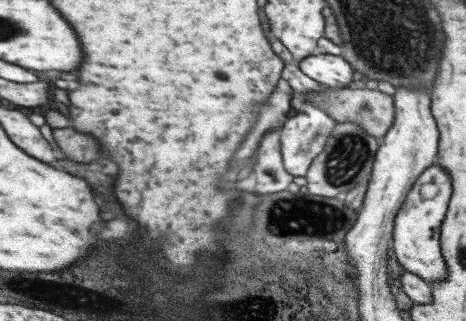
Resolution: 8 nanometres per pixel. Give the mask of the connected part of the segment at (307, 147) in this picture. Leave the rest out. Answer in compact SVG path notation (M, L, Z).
M296 63L284 64L282 77L293 91L293 96L290 96L290 107L295 109L297 114L287 118L287 121L279 129L280 151L283 152L284 167L289 174L296 177L305 177L309 163L324 149L324 144L338 121L332 119L326 113L326 109L305 100L305 95L309 91L323 91L326 87L304 75L304 72L299 70Z

